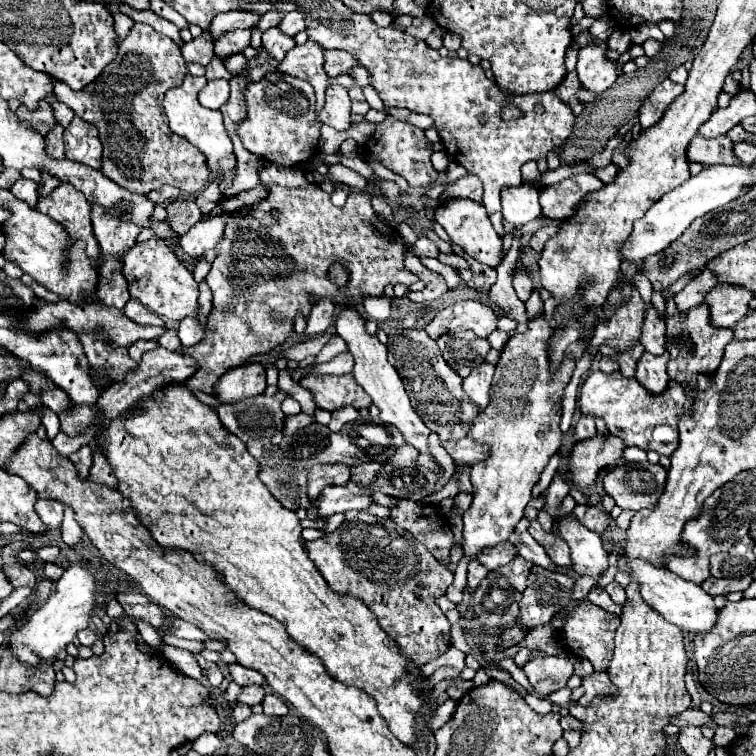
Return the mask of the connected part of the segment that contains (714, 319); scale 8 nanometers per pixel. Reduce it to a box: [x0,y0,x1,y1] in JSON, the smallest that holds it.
[702,286,752,328]

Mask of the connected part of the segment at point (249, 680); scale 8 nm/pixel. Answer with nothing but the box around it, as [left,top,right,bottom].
[228,664,266,686]

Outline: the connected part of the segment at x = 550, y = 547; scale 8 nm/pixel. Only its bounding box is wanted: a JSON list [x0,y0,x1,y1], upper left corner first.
[528,524,572,568]

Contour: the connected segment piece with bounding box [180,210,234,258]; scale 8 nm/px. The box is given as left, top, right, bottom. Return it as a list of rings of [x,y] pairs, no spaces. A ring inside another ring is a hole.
[[[226,210],[222,216],[218,214],[210,220],[202,220],[194,224],[186,234],[180,236],[180,246],[184,248],[184,252],[200,258],[206,250],[212,250],[224,238],[224,226],[232,214],[234,212]]]

